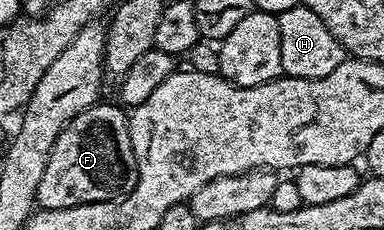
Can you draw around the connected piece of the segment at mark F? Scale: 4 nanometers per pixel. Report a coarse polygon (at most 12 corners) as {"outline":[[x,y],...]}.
{"outline":[[97,103],[58,135],[40,209],[119,201],[136,185],[128,117]]}

